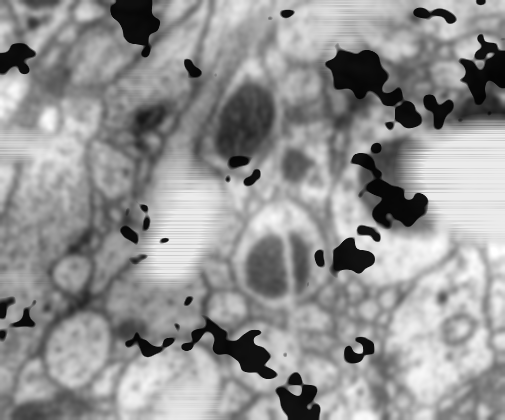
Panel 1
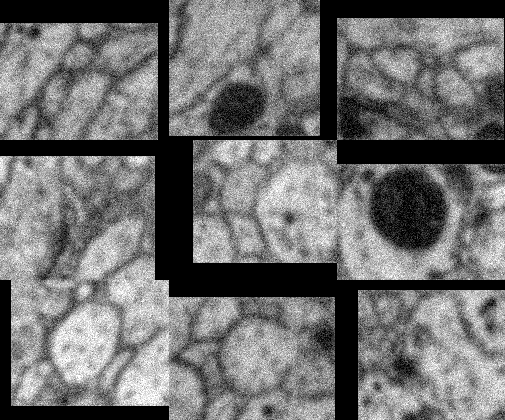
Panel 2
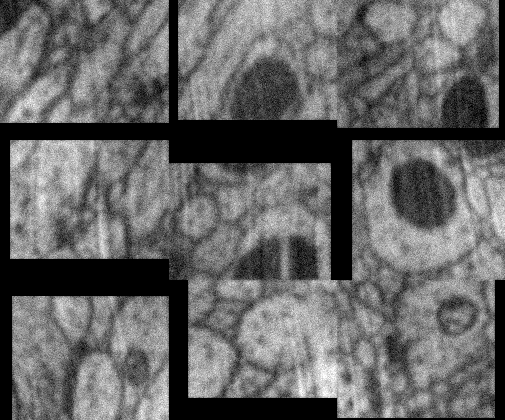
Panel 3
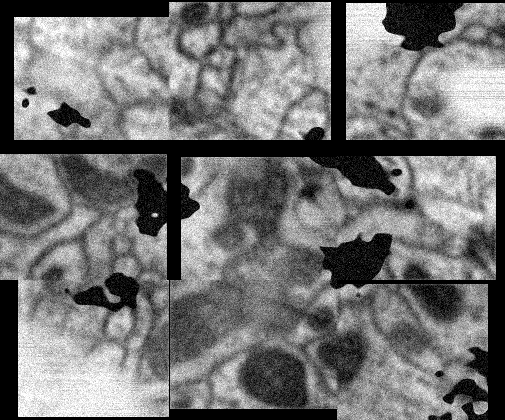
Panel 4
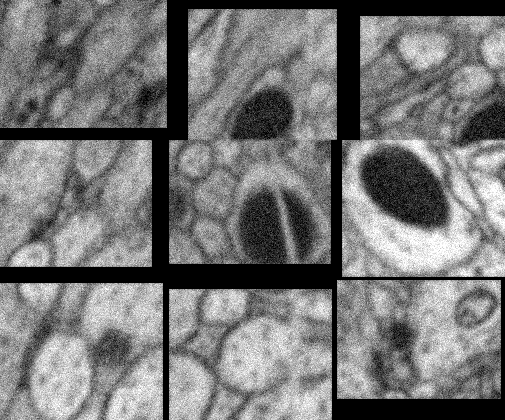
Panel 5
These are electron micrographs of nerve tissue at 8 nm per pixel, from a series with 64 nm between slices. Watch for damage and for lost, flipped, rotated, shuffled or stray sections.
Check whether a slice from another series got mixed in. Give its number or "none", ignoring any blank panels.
4

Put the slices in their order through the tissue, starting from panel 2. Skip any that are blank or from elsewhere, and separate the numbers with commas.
2, 1, 5, 3

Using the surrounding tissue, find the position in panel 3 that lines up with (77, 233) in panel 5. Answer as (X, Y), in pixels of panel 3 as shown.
(102, 239)

